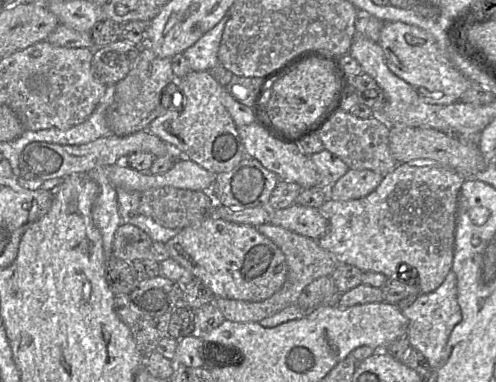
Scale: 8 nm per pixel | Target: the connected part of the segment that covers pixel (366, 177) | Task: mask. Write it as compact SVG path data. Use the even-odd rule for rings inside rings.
M350 169L328 188L329 198L353 200L367 196L381 183L385 175L368 169Z

